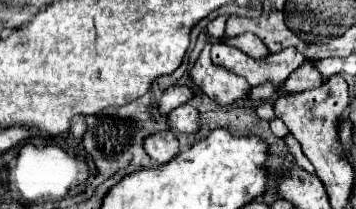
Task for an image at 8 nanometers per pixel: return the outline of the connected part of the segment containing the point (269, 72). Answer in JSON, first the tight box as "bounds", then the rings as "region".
{"bounds":[212,43,318,87],"region":[[[224,43],[212,45],[212,63],[226,67],[228,71],[248,79],[252,87],[270,81],[274,87],[280,87],[302,63],[310,63],[316,67],[318,61],[308,59],[296,49],[284,49],[278,53],[270,53],[266,59],[252,59],[240,49],[228,47]]]}

